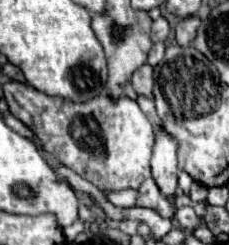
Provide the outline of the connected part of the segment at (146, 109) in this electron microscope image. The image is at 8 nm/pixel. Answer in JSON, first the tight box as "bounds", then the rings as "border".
{"bounds":[137,97,161,129],"border":[[[139,97],[139,99],[137,99],[137,103],[139,103],[141,111],[149,117],[149,121],[151,121],[157,129],[161,129],[161,119],[159,119],[159,117],[157,117],[157,113],[155,113],[155,103],[153,103],[151,99],[147,99],[147,97]]]}

